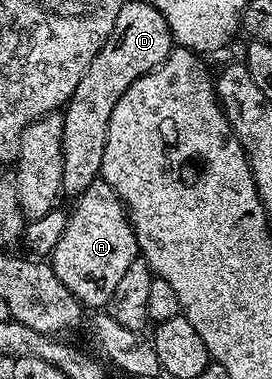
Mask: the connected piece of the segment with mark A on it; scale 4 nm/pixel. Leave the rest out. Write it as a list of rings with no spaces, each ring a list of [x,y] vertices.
[[[101,177],[94,179],[92,185],[88,185],[88,189],[84,189],[84,193],[80,193],[74,200],[74,212],[69,212],[66,220],[66,228],[64,229],[64,237],[60,237],[60,241],[56,241],[56,249],[48,257],[50,268],[56,273],[56,277],[60,277],[60,281],[68,288],[68,293],[72,293],[72,297],[76,297],[82,303],[83,308],[98,307],[94,309],[102,309],[109,304],[113,291],[116,289],[116,284],[124,277],[128,265],[132,265],[132,261],[139,258],[138,242],[136,241],[136,233],[133,225],[130,224],[130,217],[126,213],[126,206],[120,201],[120,197],[116,193],[116,189],[112,189],[112,185],[105,183]]]

